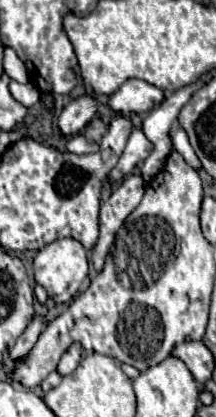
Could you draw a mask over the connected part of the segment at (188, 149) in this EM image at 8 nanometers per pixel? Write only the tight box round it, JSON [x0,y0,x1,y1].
[170,125,200,169]

